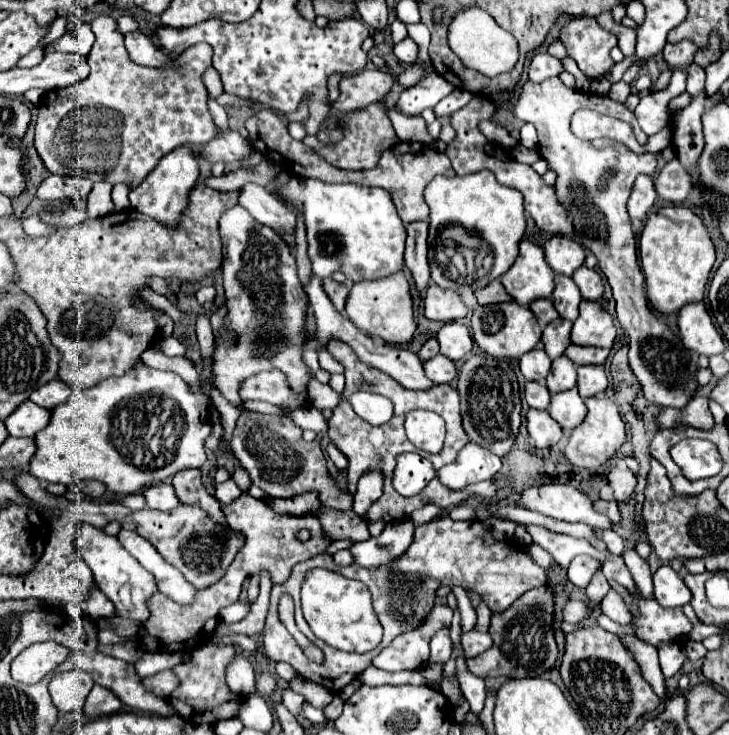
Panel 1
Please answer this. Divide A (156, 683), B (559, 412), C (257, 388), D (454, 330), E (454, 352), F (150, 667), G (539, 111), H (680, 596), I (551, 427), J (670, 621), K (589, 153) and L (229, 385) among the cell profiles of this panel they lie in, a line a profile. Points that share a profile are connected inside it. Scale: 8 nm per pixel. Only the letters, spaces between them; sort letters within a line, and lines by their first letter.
A
B
C
D E
F
G K
H
I
J
L

